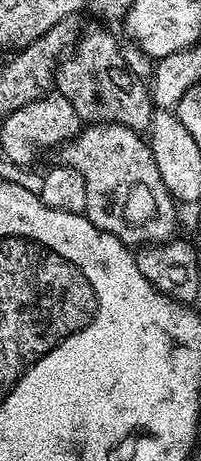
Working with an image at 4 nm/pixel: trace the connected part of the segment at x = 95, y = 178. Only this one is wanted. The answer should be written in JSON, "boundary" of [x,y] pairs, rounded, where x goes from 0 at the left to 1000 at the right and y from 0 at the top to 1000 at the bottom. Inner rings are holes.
{"boundary":[[[428,269],[378,297],[279,325],[274,338],[299,356],[348,358],[358,367],[393,371],[393,380],[413,380],[433,397],[433,456],[468,473],[502,471],[493,495],[517,505],[572,510],[647,536],[816,527],[876,508],[861,503],[881,497],[886,438],[816,403],[746,308],[687,282],[597,269]]]}

